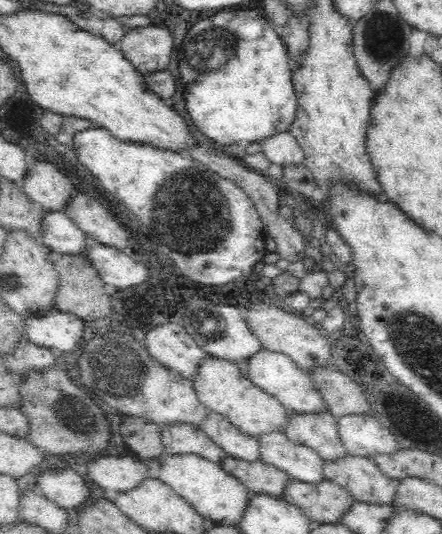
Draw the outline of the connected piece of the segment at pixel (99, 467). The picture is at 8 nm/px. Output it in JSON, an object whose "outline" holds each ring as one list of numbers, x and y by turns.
{"outline":[[100,453,87,462,87,475,103,490,128,490,149,475,149,468,141,460]]}

